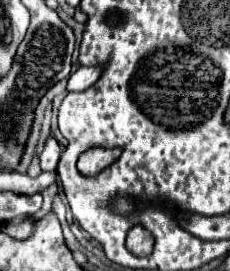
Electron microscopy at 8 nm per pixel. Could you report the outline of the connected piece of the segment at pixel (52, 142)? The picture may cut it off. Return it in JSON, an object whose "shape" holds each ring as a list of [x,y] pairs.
{"shape":[[[50,137],[44,146],[42,153],[39,155],[40,167],[45,171],[46,163],[58,163],[60,159],[61,148],[54,138]]]}

